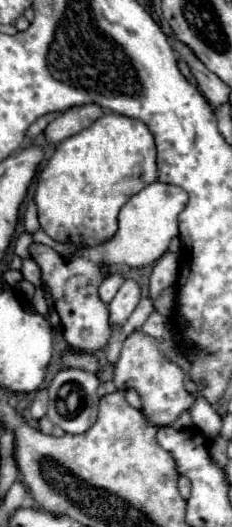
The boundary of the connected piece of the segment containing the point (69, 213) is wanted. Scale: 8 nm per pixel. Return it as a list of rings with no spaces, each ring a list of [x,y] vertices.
[[[107,113],[101,119],[97,119],[91,127],[59,143],[57,151],[47,161],[47,167],[39,173],[35,203],[39,209],[41,229],[51,239],[61,243],[89,245],[89,247],[101,245],[109,241],[117,231],[117,215],[119,209],[127,203],[127,199],[155,181],[157,181],[155,139],[153,133],[149,133],[149,127],[139,119]]]

